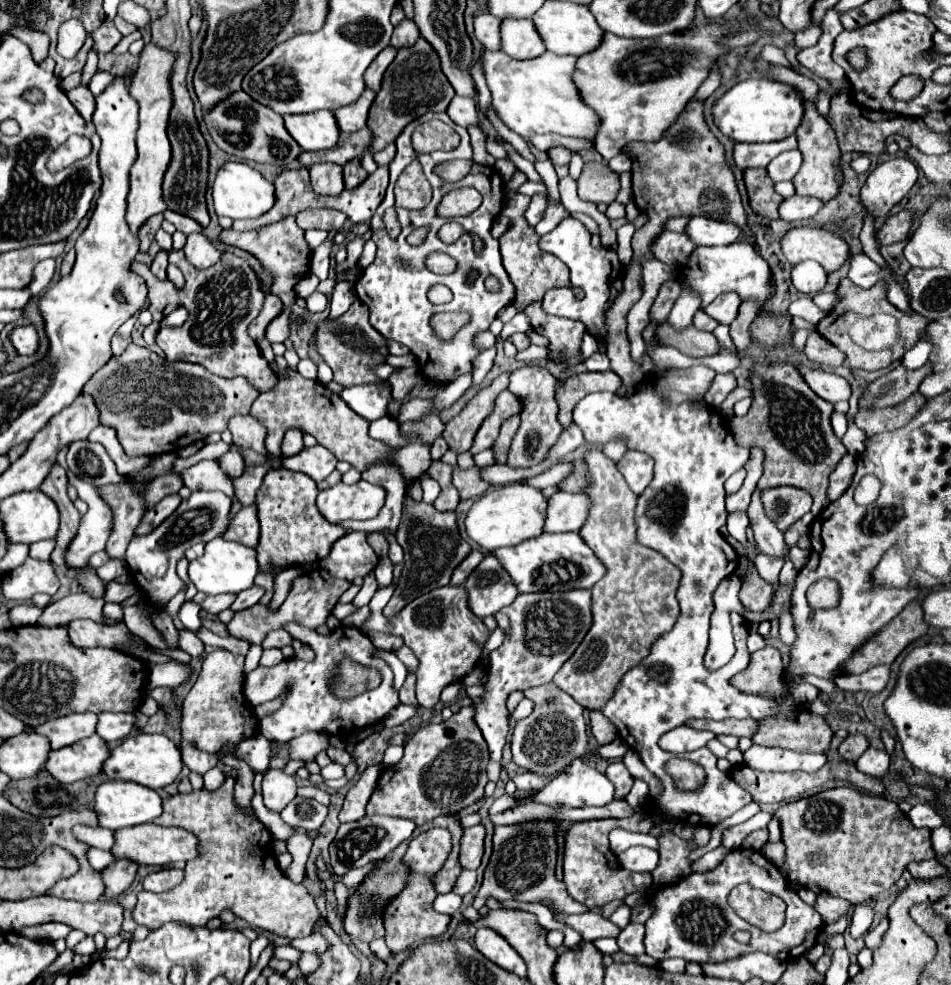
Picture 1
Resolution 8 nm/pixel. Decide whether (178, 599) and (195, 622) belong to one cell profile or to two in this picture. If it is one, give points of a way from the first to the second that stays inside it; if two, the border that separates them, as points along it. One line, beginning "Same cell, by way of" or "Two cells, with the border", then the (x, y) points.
Two cells, with the border (183, 628), (182, 622), (179, 620), (178, 617), (178, 613), (181, 609), (181, 606), (183, 605), (183, 602), (185, 602), (186, 599)

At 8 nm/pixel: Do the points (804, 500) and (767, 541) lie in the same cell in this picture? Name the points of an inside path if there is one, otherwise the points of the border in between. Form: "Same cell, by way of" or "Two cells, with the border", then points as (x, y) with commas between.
Two cells, with the border (762, 491), (760, 499), (765, 514), (777, 525), (777, 528), (782, 533), (784, 533)

